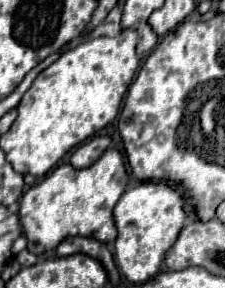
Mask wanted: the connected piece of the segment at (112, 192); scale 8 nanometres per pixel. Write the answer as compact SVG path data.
M106 149L104 155L90 167L86 169L74 169L72 165L60 165L56 167L50 175L46 175L42 181L32 185L20 199L20 223L24 229L24 237L28 239L28 251L34 255L42 255L44 251L52 251L58 247L58 243L66 237L80 235L80 237L92 237L102 243L110 243L116 239L118 231L114 225L114 215L112 209L126 191L128 185L128 173L122 161L120 151L116 149Z

